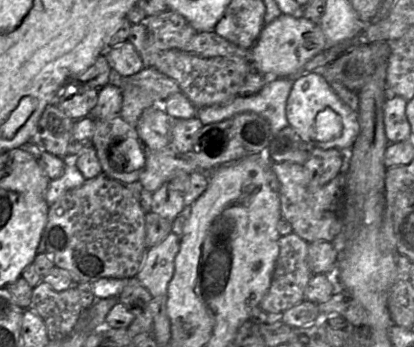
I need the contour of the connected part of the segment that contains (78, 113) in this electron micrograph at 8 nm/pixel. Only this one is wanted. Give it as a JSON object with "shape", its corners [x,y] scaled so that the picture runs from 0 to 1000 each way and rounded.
{"shape":[[[188,242],[155,262],[155,285],[138,308],[174,346],[208,340],[234,297],[237,259]]]}

